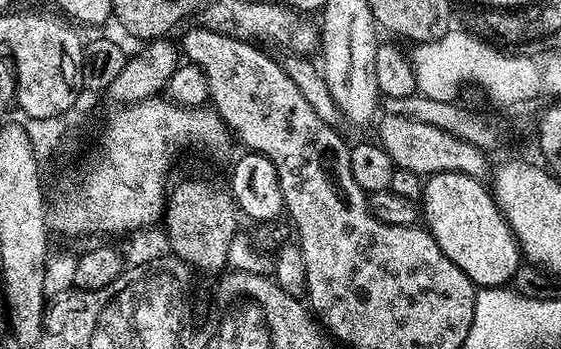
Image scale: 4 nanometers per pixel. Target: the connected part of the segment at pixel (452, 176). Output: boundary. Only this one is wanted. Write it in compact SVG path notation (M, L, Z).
M436 172L425 180L420 200L425 230L440 249L474 282L475 288L506 287L523 262L518 238L481 178L462 172Z

